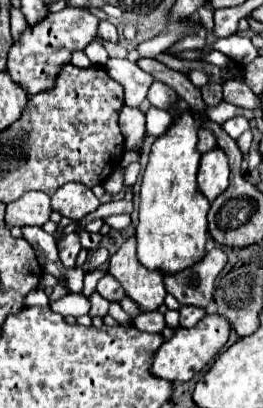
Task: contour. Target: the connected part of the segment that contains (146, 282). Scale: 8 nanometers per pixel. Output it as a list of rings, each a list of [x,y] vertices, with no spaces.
[[[130,237],[109,259],[108,273],[122,283],[126,297],[130,297],[142,313],[154,311],[164,303],[166,289],[160,271],[148,271],[136,259],[136,239]]]

